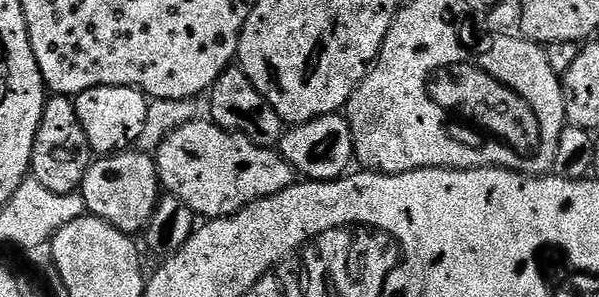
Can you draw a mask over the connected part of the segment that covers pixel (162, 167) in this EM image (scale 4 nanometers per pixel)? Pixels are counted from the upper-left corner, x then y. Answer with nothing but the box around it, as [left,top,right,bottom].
[154,121,297,221]

